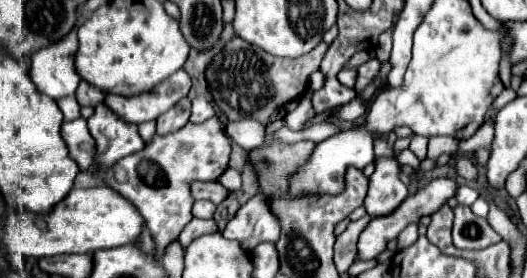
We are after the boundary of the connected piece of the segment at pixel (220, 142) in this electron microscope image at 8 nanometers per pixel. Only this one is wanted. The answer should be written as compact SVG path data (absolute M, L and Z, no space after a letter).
M217 115L203 123L187 123L179 131L169 135L155 135L153 141L149 141L141 151L131 153L109 169L99 169L95 165L95 141L83 117L63 123L61 133L71 157L83 173L99 177L103 183L107 183L107 187L127 197L141 211L159 259L165 255L167 245L171 245L179 237L181 229L193 219L191 183L219 179L221 173L225 173L231 155L231 139L225 133L225 123Z

